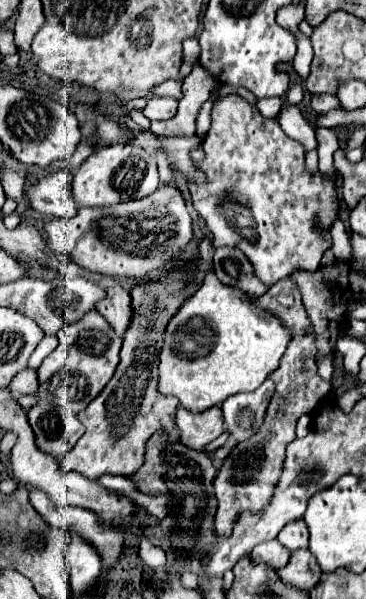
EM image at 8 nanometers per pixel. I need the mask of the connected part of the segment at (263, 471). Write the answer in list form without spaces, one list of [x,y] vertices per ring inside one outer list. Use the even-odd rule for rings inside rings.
[[[282,279],[280,283],[274,283],[270,291],[264,293],[260,299],[252,299],[252,301],[260,305],[262,309],[276,313],[282,319],[282,323],[294,331],[294,337],[288,345],[284,359],[280,361],[280,367],[276,369],[276,373],[270,375],[270,379],[276,381],[276,395],[272,397],[272,403],[268,407],[264,427],[260,427],[254,439],[238,443],[232,449],[232,453],[224,459],[214,479],[214,489],[216,489],[216,499],[218,499],[214,527],[222,539],[228,539],[228,535],[232,535],[232,525],[238,513],[242,513],[244,509],[258,511],[260,507],[264,507],[264,503],[268,503],[268,497],[272,495],[272,487],[276,485],[276,479],[280,477],[280,467],[284,463],[286,447],[292,439],[296,439],[295,427],[299,417],[317,407],[320,399],[332,389],[330,383],[320,379],[318,369],[316,369],[314,329],[312,329],[306,309],[302,307],[298,285],[292,279]],[[280,291],[292,291],[294,295],[292,307],[282,307],[278,303]]]

